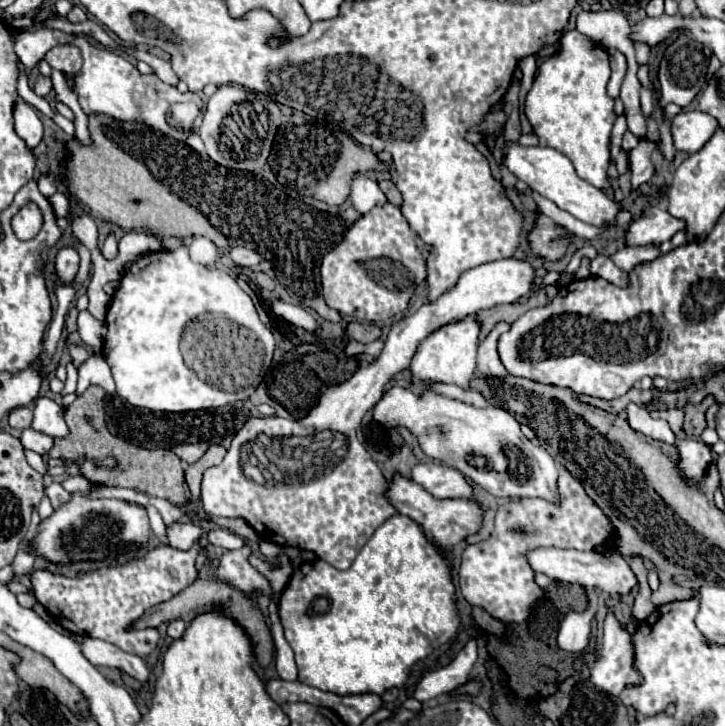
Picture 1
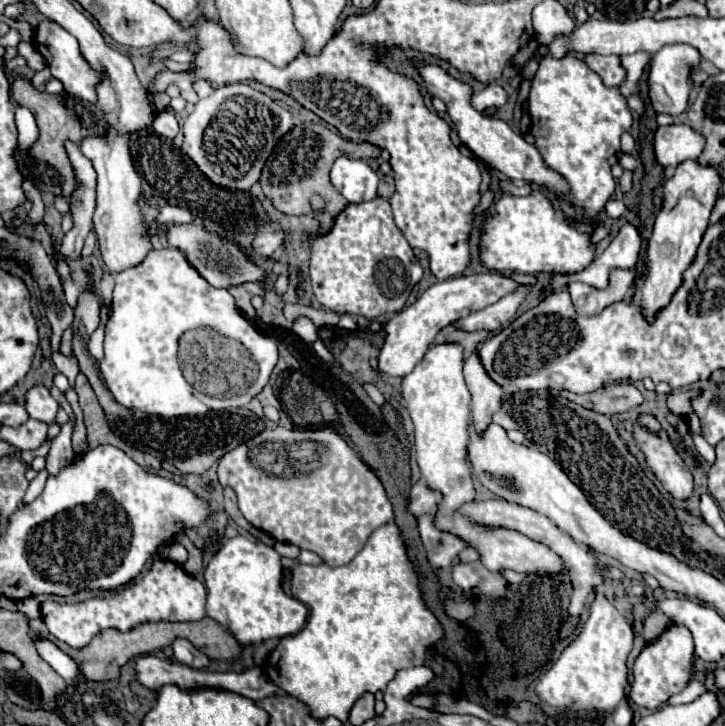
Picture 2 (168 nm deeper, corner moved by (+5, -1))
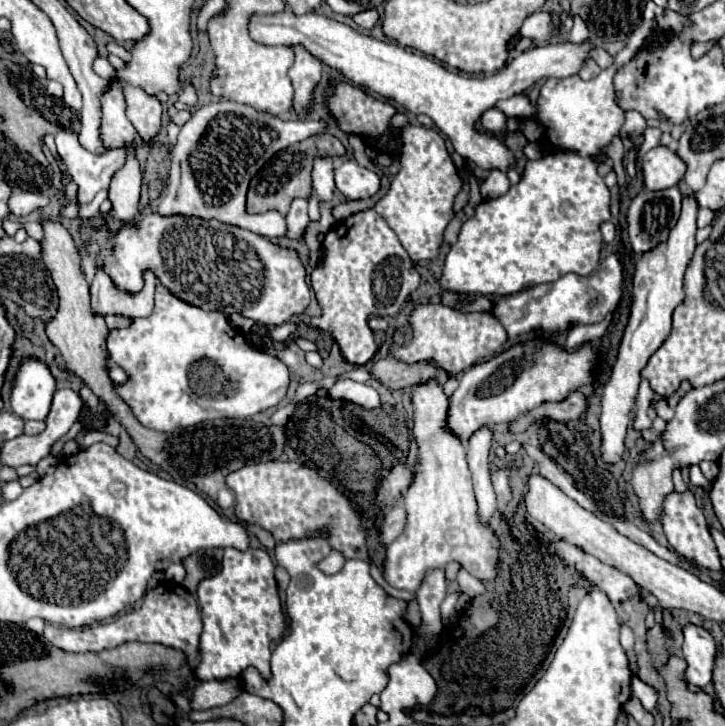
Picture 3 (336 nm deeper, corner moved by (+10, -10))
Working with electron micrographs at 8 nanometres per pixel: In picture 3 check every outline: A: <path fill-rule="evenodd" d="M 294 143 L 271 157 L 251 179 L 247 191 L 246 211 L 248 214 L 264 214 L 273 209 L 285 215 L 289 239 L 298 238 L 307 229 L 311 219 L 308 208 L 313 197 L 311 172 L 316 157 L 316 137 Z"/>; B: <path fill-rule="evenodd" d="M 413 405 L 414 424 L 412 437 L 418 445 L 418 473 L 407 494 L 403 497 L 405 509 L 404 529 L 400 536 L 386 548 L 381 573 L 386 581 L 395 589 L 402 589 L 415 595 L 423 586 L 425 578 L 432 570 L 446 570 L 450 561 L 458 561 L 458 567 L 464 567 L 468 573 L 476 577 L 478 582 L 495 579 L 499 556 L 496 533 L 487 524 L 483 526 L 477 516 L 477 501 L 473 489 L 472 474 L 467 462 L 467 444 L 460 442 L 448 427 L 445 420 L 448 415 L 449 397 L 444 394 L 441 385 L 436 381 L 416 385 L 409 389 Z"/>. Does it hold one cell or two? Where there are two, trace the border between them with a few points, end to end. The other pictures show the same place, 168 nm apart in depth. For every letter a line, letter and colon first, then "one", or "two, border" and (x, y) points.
A: two, border (310, 199), (296, 197), (290, 203), (285, 215)
B: one

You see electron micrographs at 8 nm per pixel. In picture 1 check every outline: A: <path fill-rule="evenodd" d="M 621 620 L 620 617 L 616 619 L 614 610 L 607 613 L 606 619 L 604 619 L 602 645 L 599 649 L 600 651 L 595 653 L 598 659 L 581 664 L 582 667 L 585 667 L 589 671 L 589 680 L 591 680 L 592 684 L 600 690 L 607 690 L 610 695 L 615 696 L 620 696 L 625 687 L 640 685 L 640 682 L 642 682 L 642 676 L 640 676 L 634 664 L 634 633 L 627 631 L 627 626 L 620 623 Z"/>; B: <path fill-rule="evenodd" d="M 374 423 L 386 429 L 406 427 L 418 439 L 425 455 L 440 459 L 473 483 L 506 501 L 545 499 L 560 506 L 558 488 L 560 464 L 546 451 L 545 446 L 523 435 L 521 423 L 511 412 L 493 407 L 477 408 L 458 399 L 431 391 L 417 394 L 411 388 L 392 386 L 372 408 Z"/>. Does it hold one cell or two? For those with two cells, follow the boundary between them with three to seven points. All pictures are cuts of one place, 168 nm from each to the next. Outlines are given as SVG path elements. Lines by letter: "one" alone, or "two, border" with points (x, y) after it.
A: one
B: one

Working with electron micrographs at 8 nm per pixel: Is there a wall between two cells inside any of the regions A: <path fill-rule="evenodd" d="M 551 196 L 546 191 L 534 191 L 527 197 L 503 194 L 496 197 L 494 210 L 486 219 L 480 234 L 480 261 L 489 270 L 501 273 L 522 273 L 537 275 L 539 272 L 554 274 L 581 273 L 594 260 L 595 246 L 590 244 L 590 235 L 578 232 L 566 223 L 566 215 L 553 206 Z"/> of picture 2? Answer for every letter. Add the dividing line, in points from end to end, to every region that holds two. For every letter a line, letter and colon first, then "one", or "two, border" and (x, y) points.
A: one

